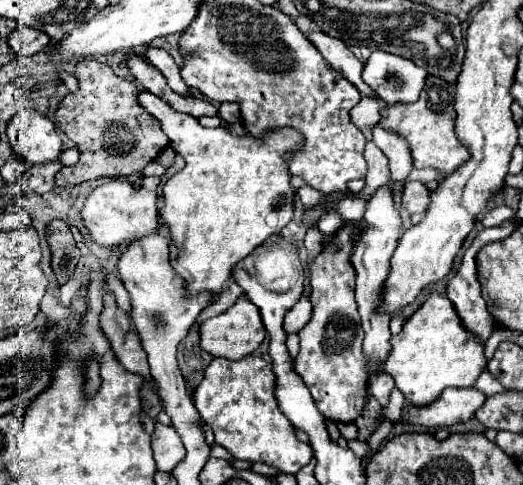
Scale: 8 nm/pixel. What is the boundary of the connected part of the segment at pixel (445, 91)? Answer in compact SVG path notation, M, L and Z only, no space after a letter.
M428 76L426 88L422 88L420 100L416 100L414 104L386 106L382 110L380 126L402 134L408 140L414 168L428 168L430 166L430 168L436 168L444 174L450 174L458 166L462 166L462 162L466 162L470 158L470 150L458 140L458 136L454 132L454 120L456 120L454 84L448 84L448 82L434 78L434 76Z

